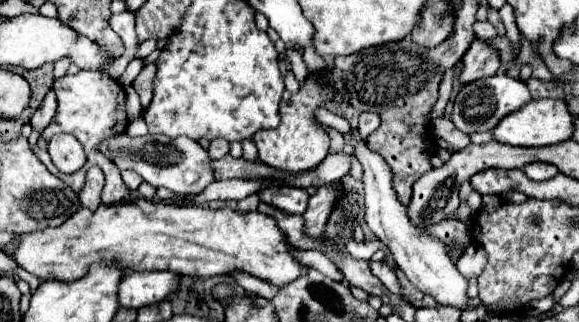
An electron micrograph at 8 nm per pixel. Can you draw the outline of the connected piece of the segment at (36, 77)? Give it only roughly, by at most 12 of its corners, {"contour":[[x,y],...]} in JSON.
{"contour":[[52,65],[24,71],[22,77],[32,87],[30,113],[52,89]]}

